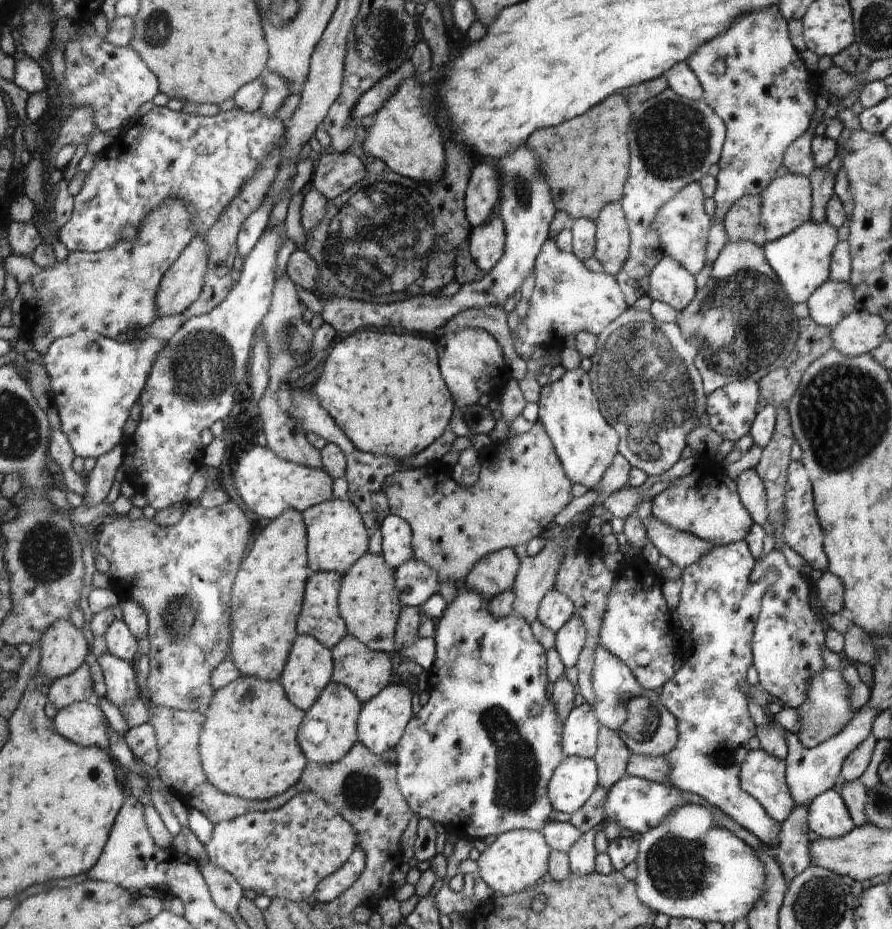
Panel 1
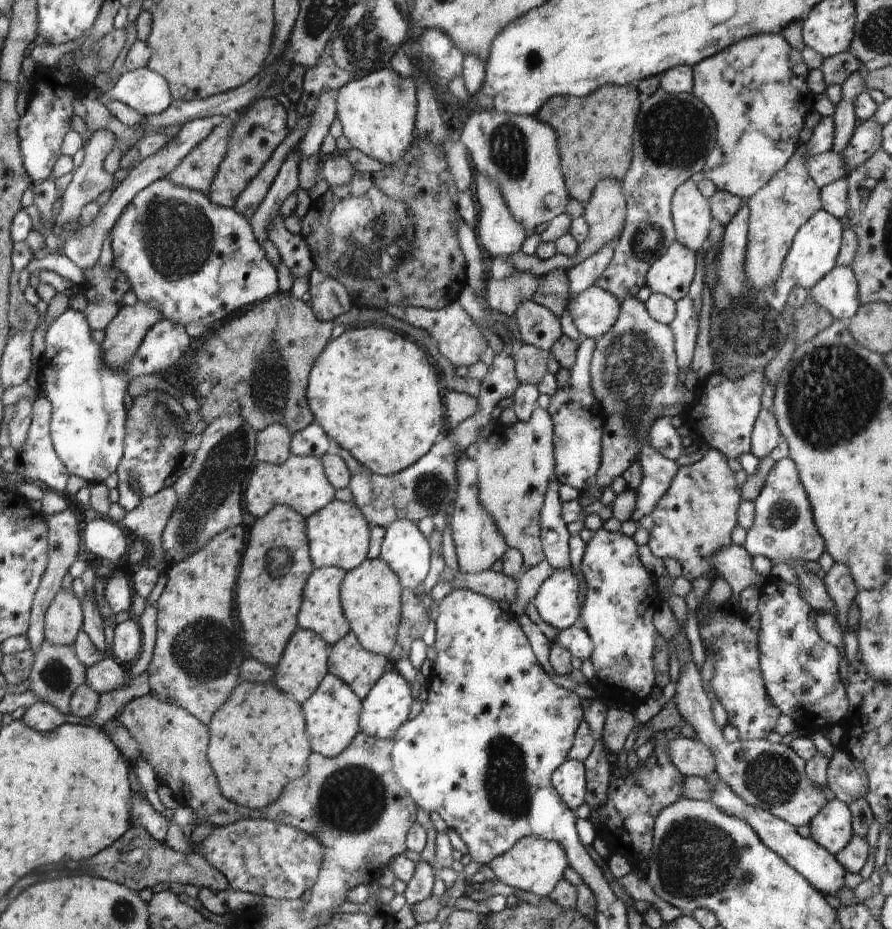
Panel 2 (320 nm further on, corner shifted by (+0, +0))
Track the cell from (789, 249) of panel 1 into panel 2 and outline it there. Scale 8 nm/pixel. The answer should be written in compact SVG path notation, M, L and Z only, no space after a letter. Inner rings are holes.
M818 210L808 222L798 229L792 246L790 246L790 252L784 259L779 279L765 290L764 296L768 300L768 304L780 313L787 306L786 299L794 286L803 286L806 290L814 287L820 279L823 279L836 267L836 256L838 256L840 244L842 244L842 226L838 224L838 220L832 216L832 213Z

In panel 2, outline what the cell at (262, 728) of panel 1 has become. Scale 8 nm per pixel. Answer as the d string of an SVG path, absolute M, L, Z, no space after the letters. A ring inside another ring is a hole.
M238 682L230 698L209 724L207 757L228 800L262 810L274 803L288 783L307 774L310 745L304 728L303 705L274 682Z

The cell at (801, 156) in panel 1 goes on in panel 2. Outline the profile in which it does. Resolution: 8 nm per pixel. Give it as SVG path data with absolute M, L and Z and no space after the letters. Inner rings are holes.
M834 150L809 155L806 160L811 177L820 188L839 178L846 177L849 172L843 154Z

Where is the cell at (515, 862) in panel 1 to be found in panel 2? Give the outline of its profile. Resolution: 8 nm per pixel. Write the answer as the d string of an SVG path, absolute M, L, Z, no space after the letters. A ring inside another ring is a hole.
M524 837L503 855L492 859L488 865L501 883L548 897L562 882L564 870L570 865L570 862L567 860L567 853L564 852L563 845L559 842L536 837Z

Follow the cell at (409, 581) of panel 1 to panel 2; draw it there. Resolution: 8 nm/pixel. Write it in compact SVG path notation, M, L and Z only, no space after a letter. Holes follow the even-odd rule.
M445 568L439 581L448 581L456 589L472 589L472 592L490 597L492 600L509 607L517 593L517 582L514 578L490 570L479 573L462 573L456 576Z

